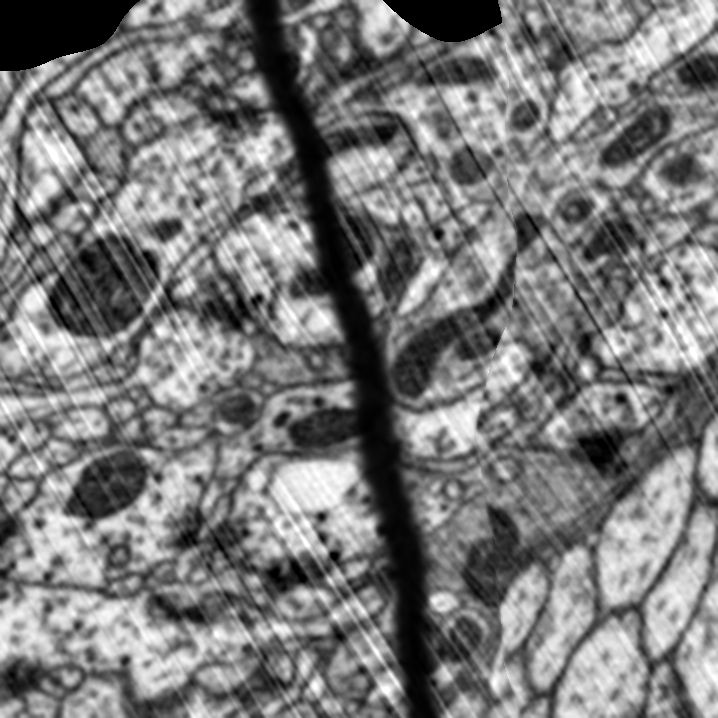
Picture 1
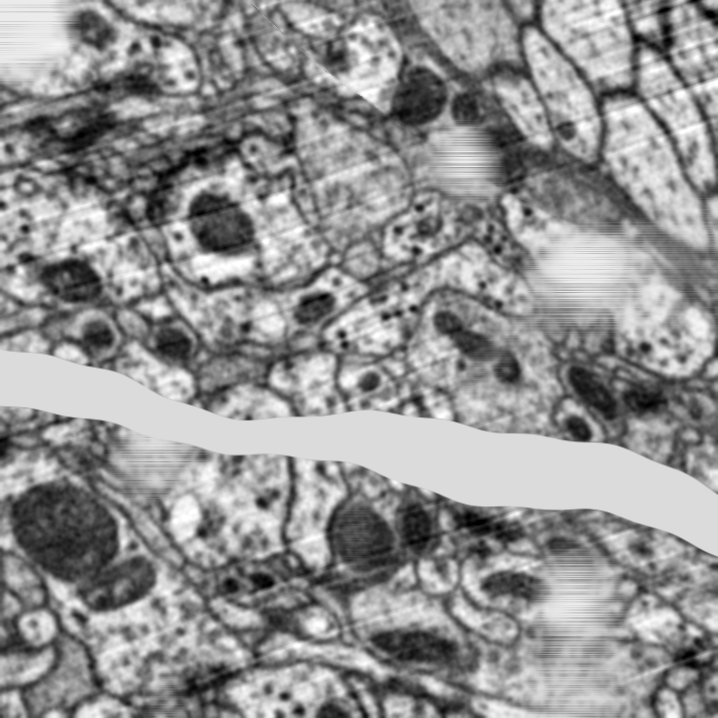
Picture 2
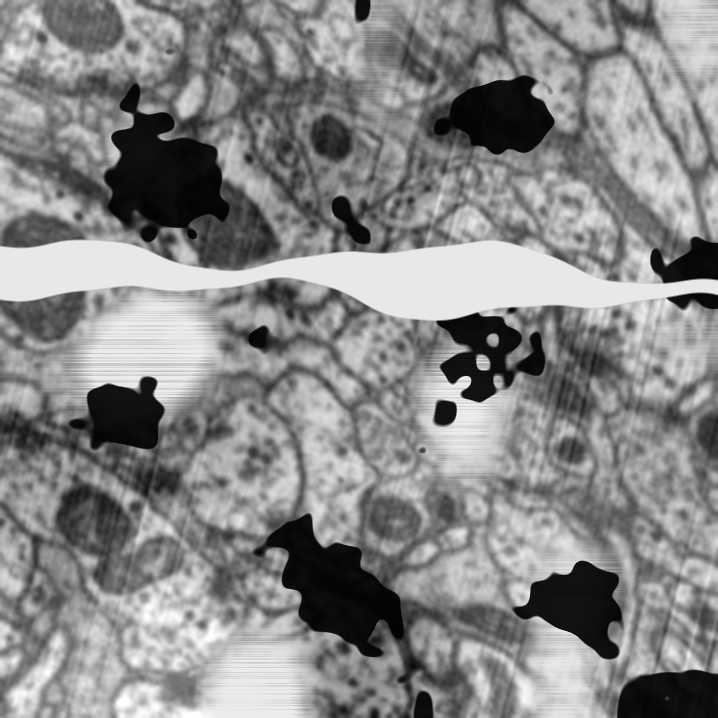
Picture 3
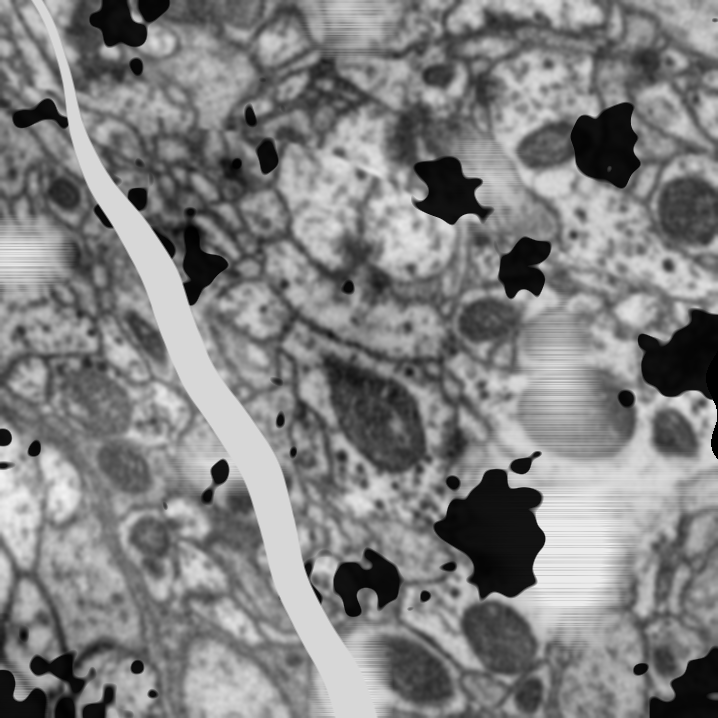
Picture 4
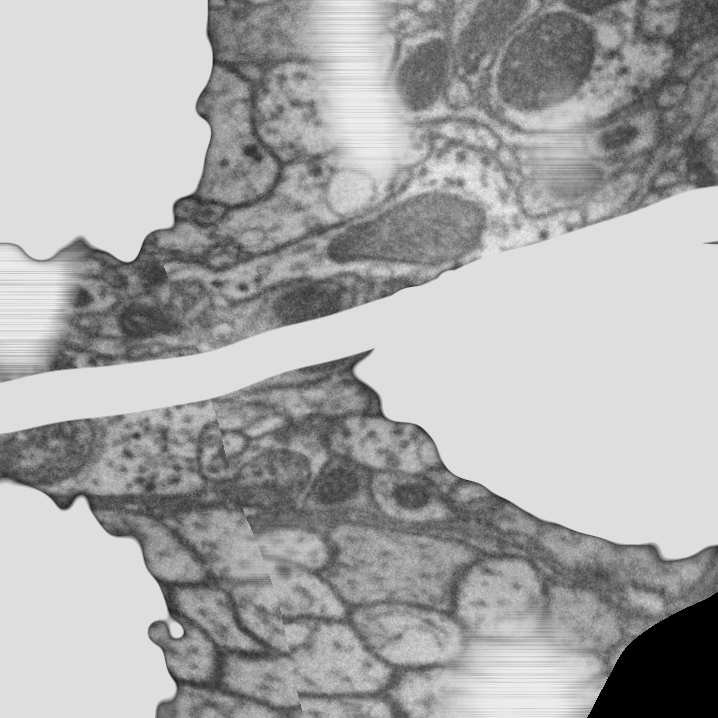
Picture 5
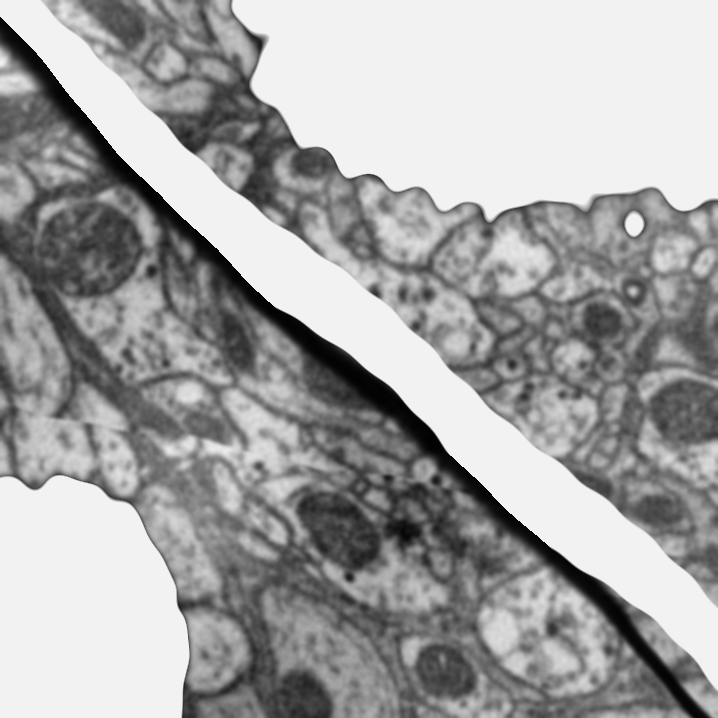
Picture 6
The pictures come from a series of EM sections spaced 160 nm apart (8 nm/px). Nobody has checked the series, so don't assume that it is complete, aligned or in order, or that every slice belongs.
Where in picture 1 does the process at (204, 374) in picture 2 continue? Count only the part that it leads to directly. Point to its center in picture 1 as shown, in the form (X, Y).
(286, 367)

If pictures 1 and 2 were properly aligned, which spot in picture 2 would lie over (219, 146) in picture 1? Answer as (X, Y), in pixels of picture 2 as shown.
(188, 656)

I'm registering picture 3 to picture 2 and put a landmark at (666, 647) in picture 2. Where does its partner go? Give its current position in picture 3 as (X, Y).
(694, 628)

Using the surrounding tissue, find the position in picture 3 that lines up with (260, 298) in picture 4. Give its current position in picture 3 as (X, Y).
(371, 361)

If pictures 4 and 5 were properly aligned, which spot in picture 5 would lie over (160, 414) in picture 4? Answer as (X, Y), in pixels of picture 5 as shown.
(319, 428)

